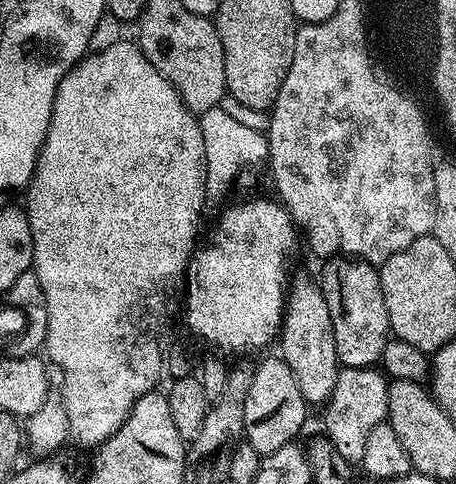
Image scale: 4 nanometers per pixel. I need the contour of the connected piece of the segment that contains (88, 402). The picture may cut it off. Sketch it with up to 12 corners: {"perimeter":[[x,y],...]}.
{"perimeter":[[133,41],[60,80],[24,209],[97,448],[164,374],[204,136]]}

